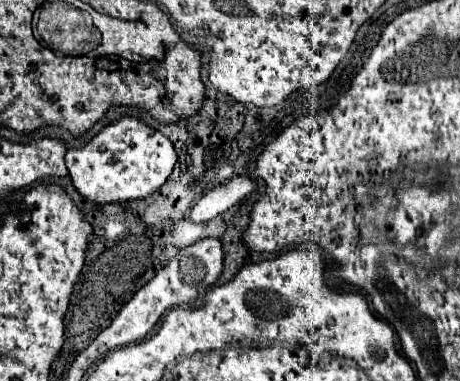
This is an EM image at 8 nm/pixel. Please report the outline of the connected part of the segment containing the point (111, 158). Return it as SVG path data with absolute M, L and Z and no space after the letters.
M123 117L101 129L85 147L71 149L65 155L73 187L85 201L121 203L145 199L159 191L175 167L173 143L159 131L147 127L135 117Z

